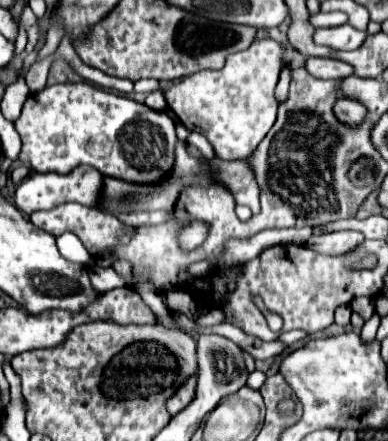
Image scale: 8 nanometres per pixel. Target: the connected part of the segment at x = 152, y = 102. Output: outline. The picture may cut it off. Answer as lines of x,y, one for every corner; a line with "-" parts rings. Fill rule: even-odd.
154,91
154,93
150,93
150,95
146,97
144,103
146,103
148,107
156,109
156,111
162,111
162,109
166,107
166,99
164,99
164,93
162,93
162,91

